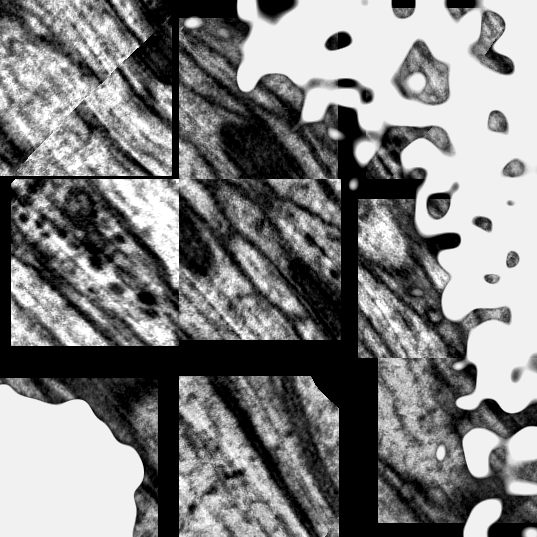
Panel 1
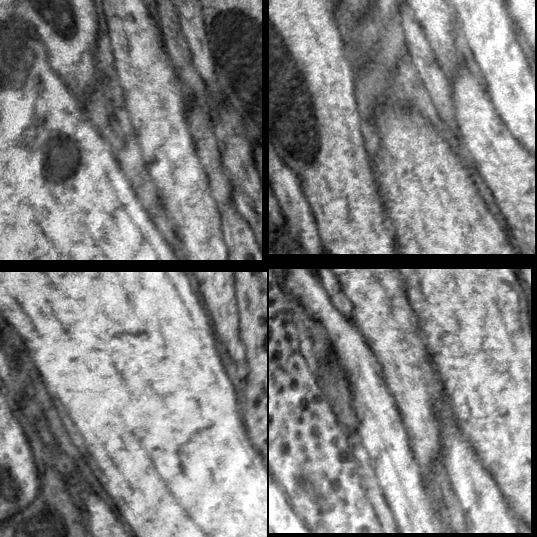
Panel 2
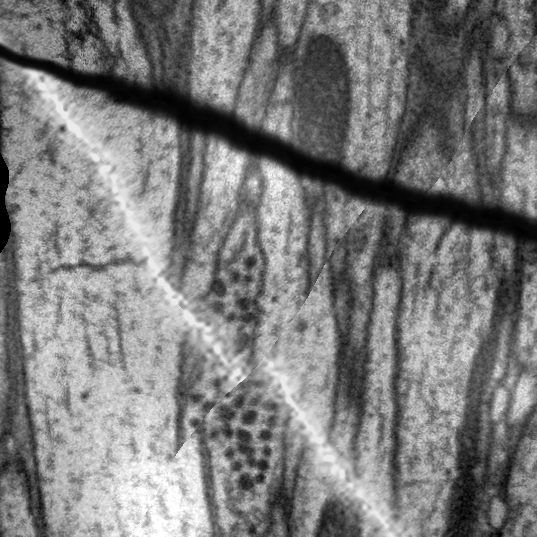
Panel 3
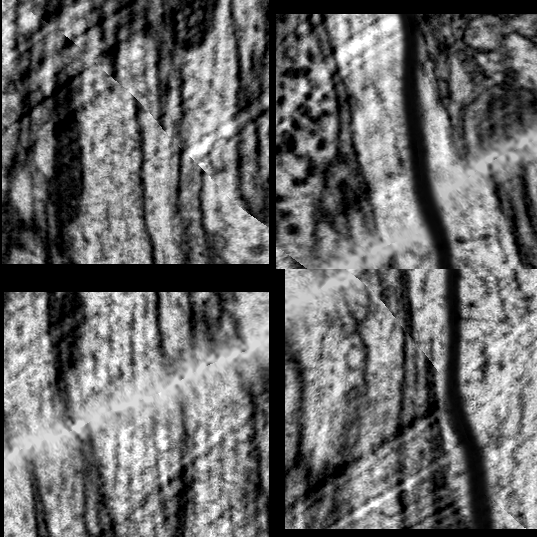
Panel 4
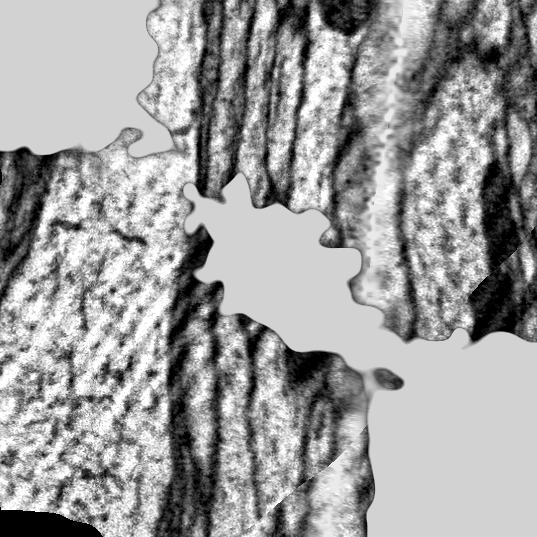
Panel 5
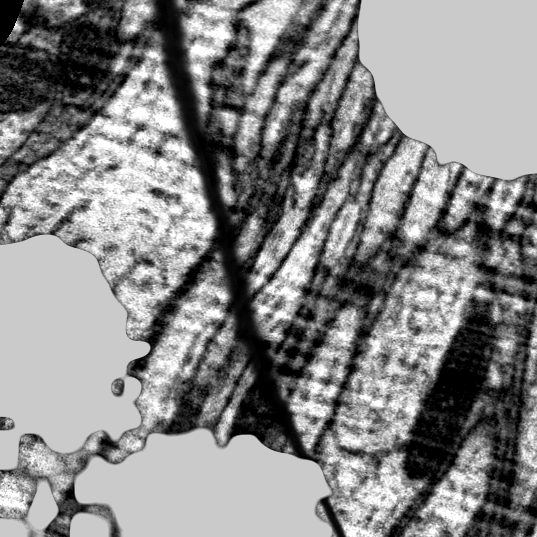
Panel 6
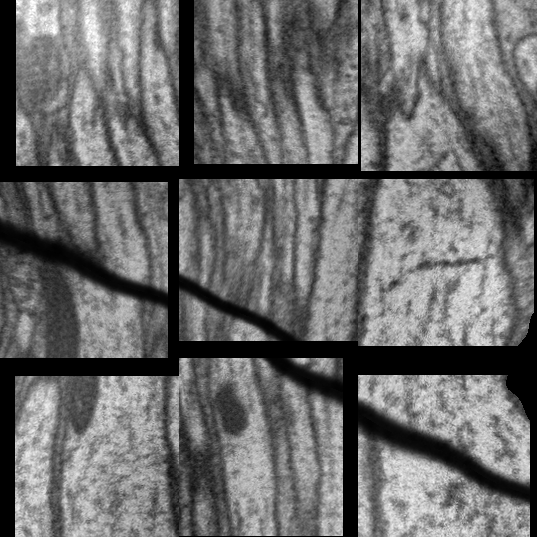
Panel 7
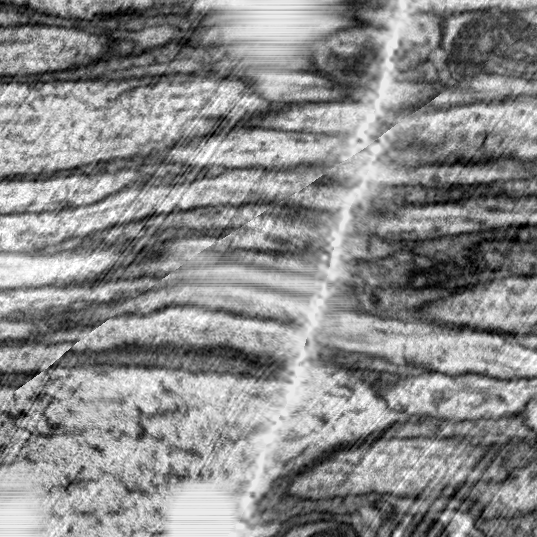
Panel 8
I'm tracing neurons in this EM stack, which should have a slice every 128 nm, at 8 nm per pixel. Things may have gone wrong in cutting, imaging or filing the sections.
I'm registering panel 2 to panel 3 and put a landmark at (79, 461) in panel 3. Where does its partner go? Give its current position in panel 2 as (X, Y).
(172, 512)

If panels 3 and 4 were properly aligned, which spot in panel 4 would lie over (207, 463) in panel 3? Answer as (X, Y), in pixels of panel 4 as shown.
(323, 50)

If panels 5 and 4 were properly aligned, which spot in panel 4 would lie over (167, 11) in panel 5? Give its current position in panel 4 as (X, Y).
(388, 27)

